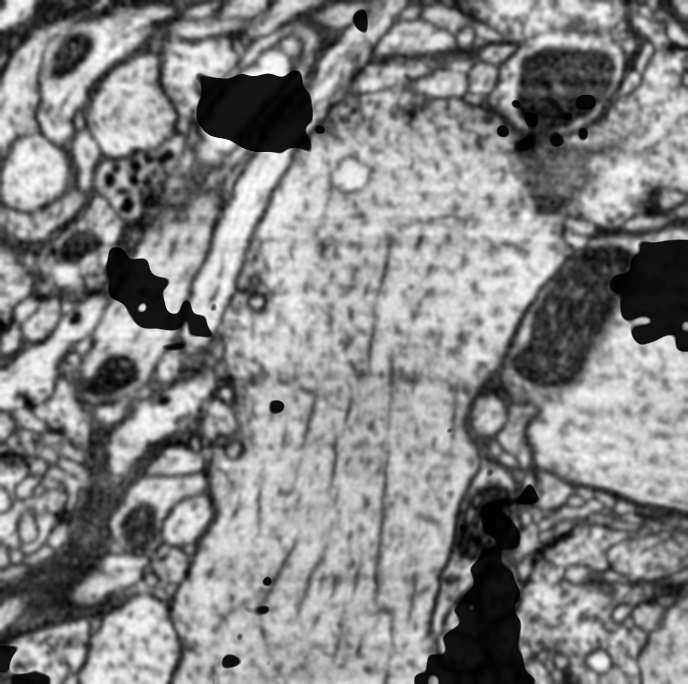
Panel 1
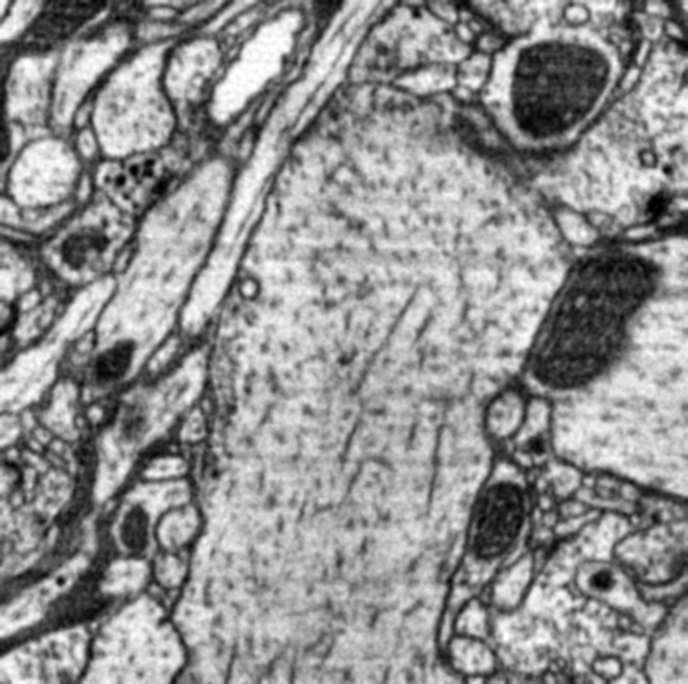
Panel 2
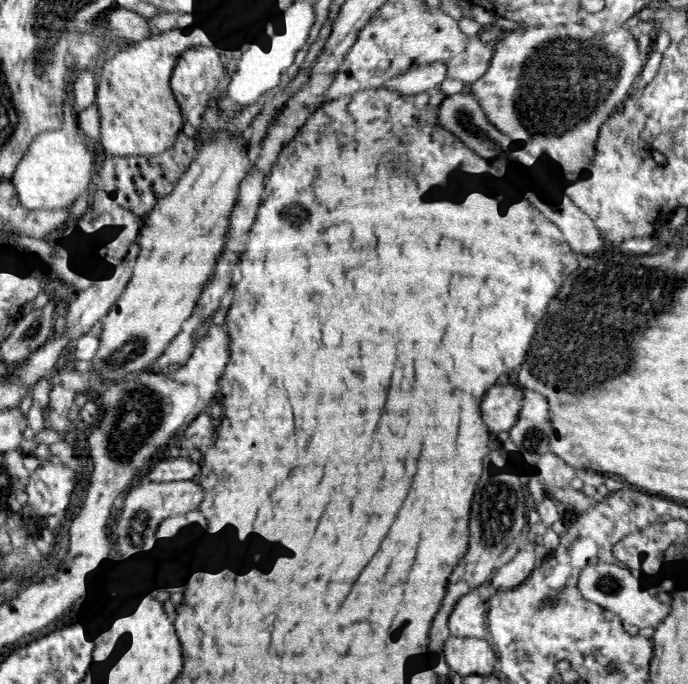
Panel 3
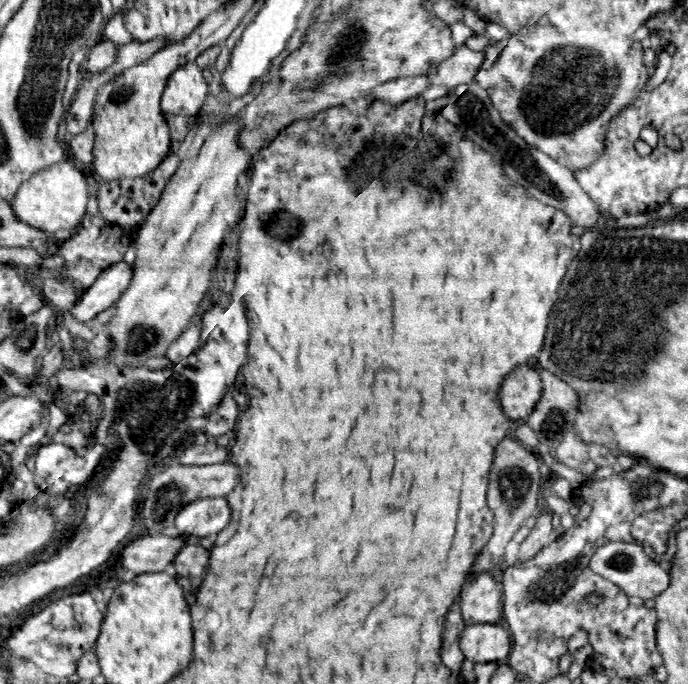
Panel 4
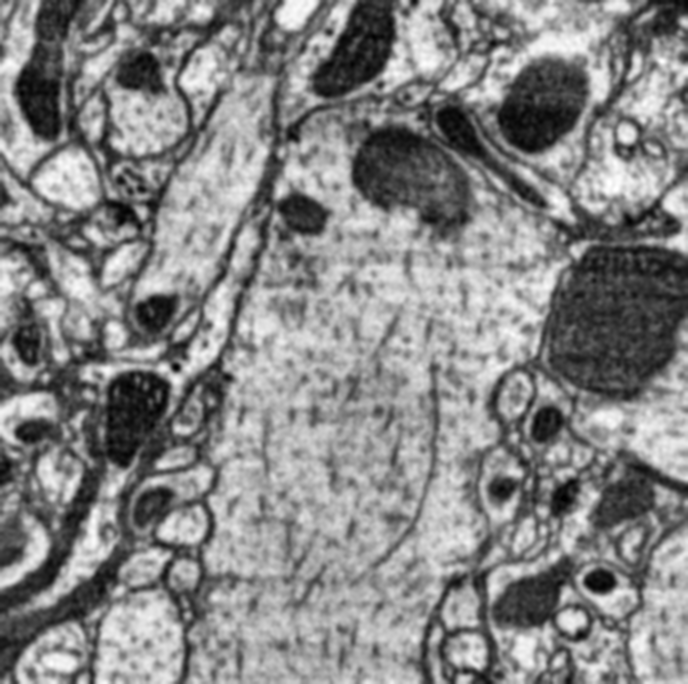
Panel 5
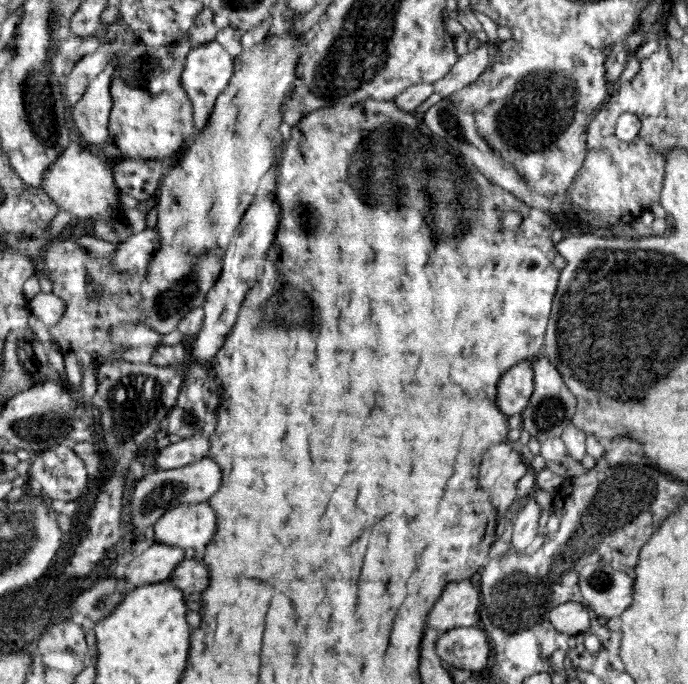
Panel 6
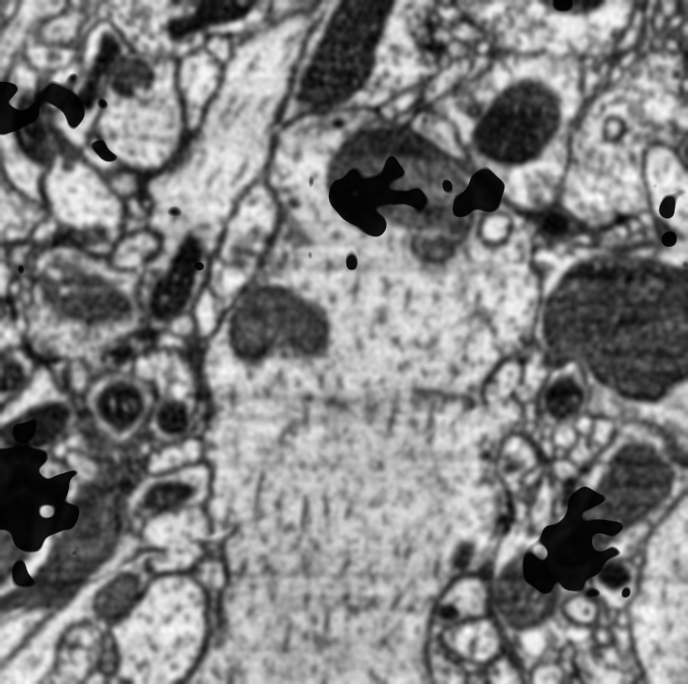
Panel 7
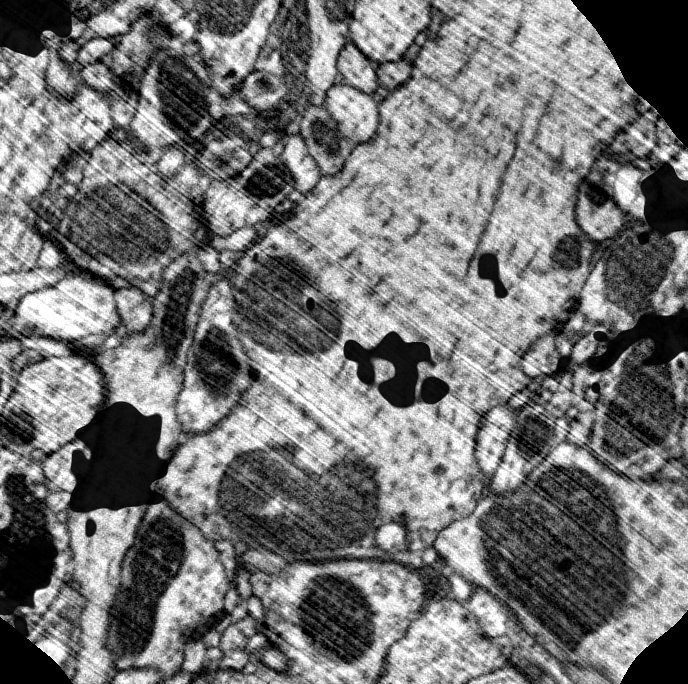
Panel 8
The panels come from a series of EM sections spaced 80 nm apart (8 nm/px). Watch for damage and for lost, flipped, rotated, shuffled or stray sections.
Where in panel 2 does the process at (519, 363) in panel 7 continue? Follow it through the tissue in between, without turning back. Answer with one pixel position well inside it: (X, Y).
(507, 413)

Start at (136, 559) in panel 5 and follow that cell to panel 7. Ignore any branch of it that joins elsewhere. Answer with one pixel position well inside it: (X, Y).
(176, 555)

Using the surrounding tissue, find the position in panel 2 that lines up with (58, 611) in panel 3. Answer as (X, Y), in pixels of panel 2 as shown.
(56, 606)

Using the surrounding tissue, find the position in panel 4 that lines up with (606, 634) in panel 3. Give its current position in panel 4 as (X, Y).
(617, 607)

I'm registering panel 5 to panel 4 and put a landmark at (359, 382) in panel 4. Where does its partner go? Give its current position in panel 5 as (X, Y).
(341, 389)

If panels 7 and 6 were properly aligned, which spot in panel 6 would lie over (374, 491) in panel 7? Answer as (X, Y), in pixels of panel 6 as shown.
(361, 497)

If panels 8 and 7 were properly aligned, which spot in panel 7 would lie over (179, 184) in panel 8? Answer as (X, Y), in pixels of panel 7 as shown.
(105, 358)

